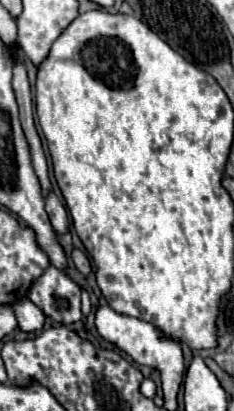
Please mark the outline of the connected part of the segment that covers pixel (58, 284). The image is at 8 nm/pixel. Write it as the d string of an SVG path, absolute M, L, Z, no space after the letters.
M50 266L30 288L28 298L54 322L72 326L82 320L80 286L56 266Z

